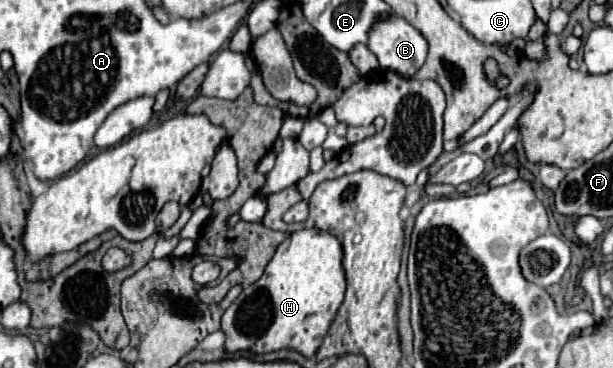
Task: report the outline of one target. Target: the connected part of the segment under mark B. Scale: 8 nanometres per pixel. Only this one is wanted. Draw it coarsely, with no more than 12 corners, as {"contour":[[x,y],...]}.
{"contour":[[400,16],[374,24],[380,68],[414,76],[428,40]]}

